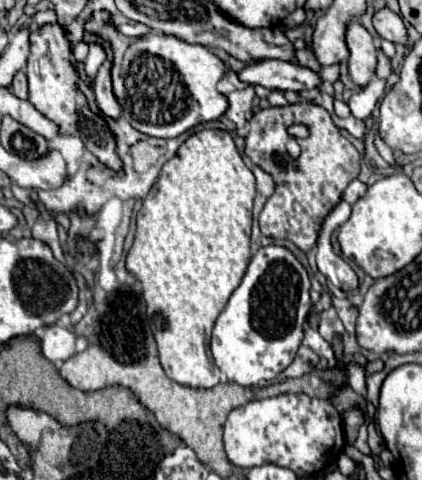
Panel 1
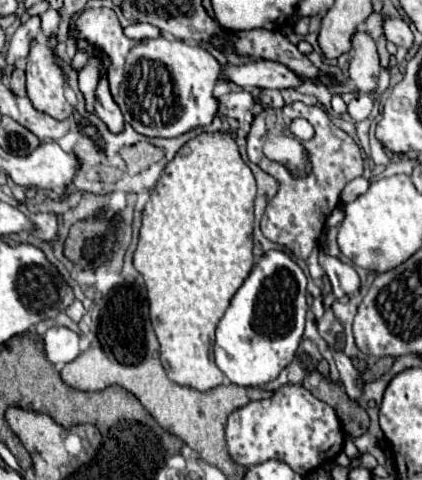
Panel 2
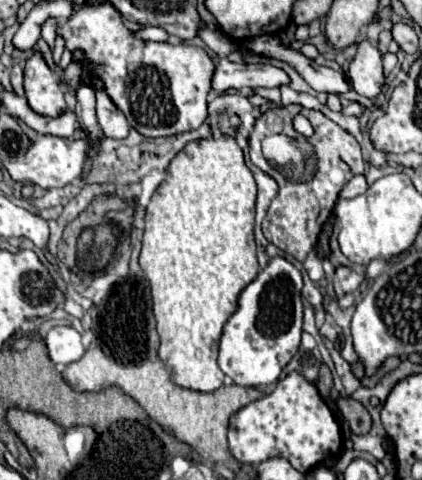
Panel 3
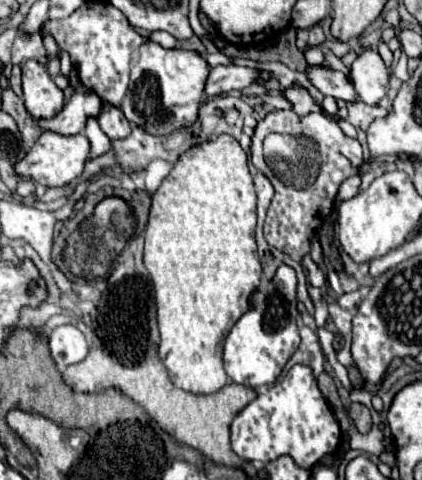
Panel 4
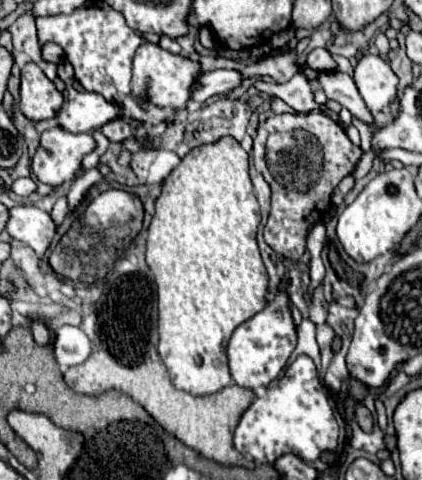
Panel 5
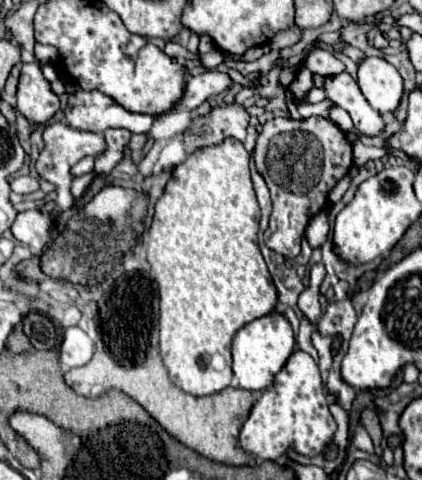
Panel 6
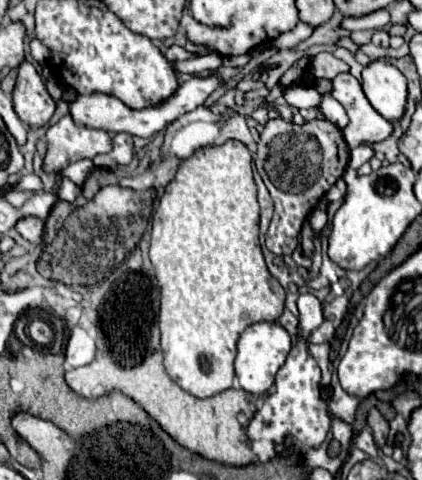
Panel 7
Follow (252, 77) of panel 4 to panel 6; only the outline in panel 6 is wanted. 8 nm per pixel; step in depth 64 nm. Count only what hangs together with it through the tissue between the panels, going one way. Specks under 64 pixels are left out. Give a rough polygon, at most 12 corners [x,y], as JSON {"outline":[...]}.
{"outline":[[206,70],[186,82],[178,108],[198,108],[232,86],[232,78]]}

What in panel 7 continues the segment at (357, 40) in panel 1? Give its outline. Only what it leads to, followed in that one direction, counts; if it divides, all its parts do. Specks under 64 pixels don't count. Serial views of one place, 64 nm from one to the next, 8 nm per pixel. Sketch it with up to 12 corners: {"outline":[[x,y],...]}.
{"outline":[[378,58],[362,90],[390,122],[404,114],[406,78]]}

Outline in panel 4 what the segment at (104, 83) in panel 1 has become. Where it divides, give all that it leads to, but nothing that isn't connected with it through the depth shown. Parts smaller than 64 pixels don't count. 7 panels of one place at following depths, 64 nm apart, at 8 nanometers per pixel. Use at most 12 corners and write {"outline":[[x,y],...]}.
{"outline":[[102,100],[98,124],[110,140],[126,138],[124,114]]}

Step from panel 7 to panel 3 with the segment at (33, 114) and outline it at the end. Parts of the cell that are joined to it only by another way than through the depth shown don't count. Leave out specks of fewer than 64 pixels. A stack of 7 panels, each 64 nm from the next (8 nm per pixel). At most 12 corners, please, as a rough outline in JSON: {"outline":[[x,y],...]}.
{"outline":[[40,52],[26,60],[24,90],[42,116],[68,110],[60,80]]}

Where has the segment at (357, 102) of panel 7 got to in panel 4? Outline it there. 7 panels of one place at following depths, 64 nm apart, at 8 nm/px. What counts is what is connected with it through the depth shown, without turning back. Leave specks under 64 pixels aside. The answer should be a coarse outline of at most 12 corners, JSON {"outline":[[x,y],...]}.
{"outline":[[326,66],[306,76],[324,96],[356,98],[350,78]]}

